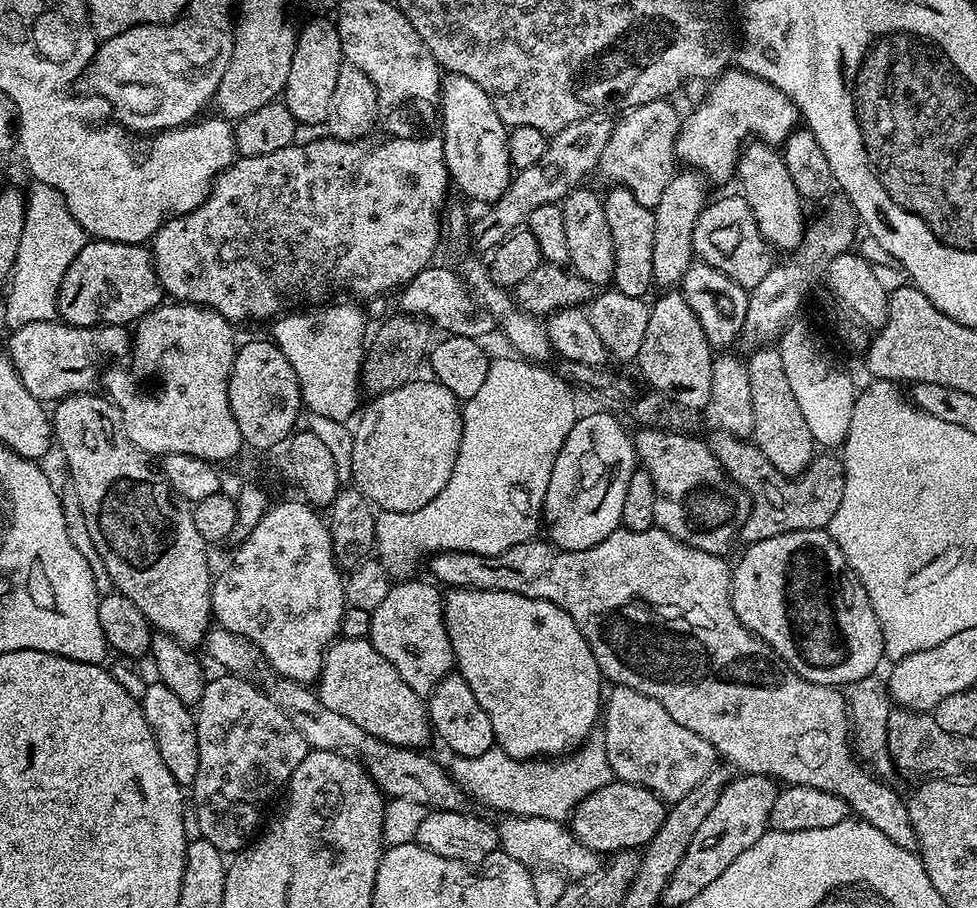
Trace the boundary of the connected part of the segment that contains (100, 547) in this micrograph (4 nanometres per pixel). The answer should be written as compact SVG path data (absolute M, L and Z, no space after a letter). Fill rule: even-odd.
M77 394L75 396L66 396L55 405L56 413L51 413L52 431L54 433L55 443L60 444L64 451L64 460L68 463L68 476L72 479L72 492L76 495L76 504L80 507L80 512L84 515L84 528L88 531L88 536L92 539L92 544L96 547L96 552L100 555L100 560L104 563L104 572L113 580L115 591L121 592L134 606L142 610L142 614L148 619L149 624L157 632L165 632L174 637L178 642L182 642L187 648L193 650L199 649L205 643L205 637L210 631L210 625L213 623L212 615L212 585L214 583L214 572L208 569L208 552L202 534L198 534L198 526L194 526L194 518L191 511L178 499L175 492L168 485L168 480L159 467L151 464L149 453L144 452L130 438L124 429L122 414L120 408L111 399L100 396L88 396L89 394Z

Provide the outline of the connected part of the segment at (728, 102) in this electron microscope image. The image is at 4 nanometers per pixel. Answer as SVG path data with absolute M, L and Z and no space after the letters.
M739 66L729 67L709 84L712 85L709 86L704 101L689 116L685 115L681 119L680 133L676 135L676 160L684 163L681 165L699 172L701 177L709 181L712 179L716 184L724 184L731 176L733 179L737 175L742 142L749 138L759 138L766 144L783 145L784 139L798 127L798 107L783 89L762 76L745 72Z

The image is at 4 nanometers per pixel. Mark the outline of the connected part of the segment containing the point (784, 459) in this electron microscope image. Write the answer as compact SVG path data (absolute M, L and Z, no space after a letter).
M779 347L758 348L747 357L746 365L750 380L750 398L753 399L754 424L751 435L754 443L783 476L797 476L814 459L814 441L810 426L806 426L806 417L802 415L802 409L794 398L794 389L786 378L786 370L782 370Z

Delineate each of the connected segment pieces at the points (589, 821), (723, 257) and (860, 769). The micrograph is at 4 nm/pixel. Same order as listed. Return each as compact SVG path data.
M613 782L590 793L570 817L572 833L586 847L601 854L640 850L662 826L668 808L665 801L637 784Z
M743 195L724 196L709 203L698 214L692 234L692 250L699 259L722 270L743 288L752 289L769 274L774 265L773 249L764 241L750 206Z
M619 527L610 538L598 542L598 546L578 550L577 552L562 552L555 544L545 542L543 539L533 538L524 544L514 546L497 556L479 556L473 552L437 552L427 561L428 568L432 571L431 579L437 585L449 586L453 588L478 588L480 590L498 590L499 592L513 592L522 594L526 598L538 598L539 600L549 600L559 604L574 618L578 630L582 630L582 638L590 646L594 654L594 662L598 662L600 675L605 681L612 680L613 685L625 684L650 698L654 698L678 722L678 726L686 726L694 730L706 742L710 742L712 749L716 751L717 757L721 761L727 762L733 769L744 774L757 774L779 778L785 785L801 784L802 786L814 786L818 790L826 790L838 798L847 800L848 807L859 819L866 821L870 826L882 830L890 842L909 850L916 848L916 835L914 826L910 822L910 814L905 797L900 797L891 783L885 782L879 776L873 774L858 759L853 749L853 741L850 739L850 723L848 701L845 693L839 687L830 684L815 684L806 678L802 678L800 673L788 664L781 656L778 656L767 642L755 636L734 614L732 609L732 598L730 595L730 564L723 559L723 555L714 552L703 552L701 548L693 548L691 544L684 544L681 540L674 539L668 532L663 532L661 528L652 527L650 530L632 532L626 527Z

